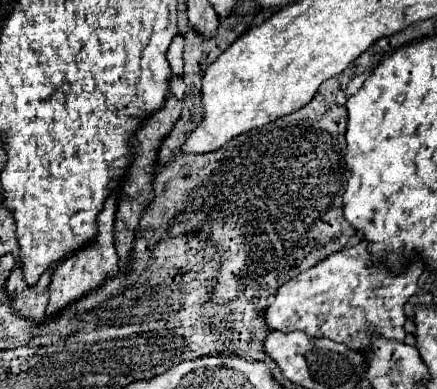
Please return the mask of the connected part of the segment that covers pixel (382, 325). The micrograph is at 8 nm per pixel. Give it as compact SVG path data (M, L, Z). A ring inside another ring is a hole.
M362 241L356 247L342 249L342 253L334 253L320 265L314 265L284 283L264 317L270 329L304 331L310 337L328 337L336 343L348 345L350 349L368 353L370 337L404 341L404 305L416 293L420 273L420 261L410 263L400 275L386 273L382 265L372 265L372 257Z

